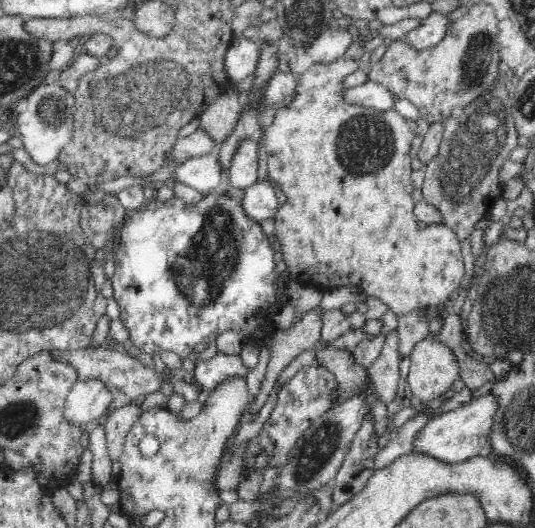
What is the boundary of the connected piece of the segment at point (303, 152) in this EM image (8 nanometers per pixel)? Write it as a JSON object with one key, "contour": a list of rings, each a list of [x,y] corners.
{"contour":[[[357,33],[356,39],[352,41],[351,45],[349,46],[349,49],[343,54],[342,60],[340,63],[315,63],[313,64],[299,79],[299,83],[297,83],[297,87],[295,87],[295,99],[287,106],[280,108],[277,110],[275,116],[273,117],[273,123],[266,127],[265,130],[263,130],[262,134],[258,134],[257,137],[260,137],[261,143],[265,145],[265,153],[267,153],[267,171],[268,171],[268,177],[272,183],[275,184],[279,196],[279,206],[278,211],[275,211],[274,216],[274,235],[273,238],[276,239],[279,243],[281,243],[281,253],[283,255],[281,256],[280,261],[285,261],[285,267],[289,267],[289,271],[291,273],[295,273],[295,275],[299,275],[299,281],[305,281],[305,284],[315,283],[317,285],[317,288],[319,285],[321,287],[355,287],[358,288],[359,291],[365,292],[367,296],[373,296],[374,298],[380,299],[385,305],[388,306],[388,309],[392,310],[395,314],[401,316],[403,314],[407,314],[409,312],[414,312],[416,309],[421,309],[423,305],[435,305],[437,307],[441,307],[441,303],[443,301],[446,301],[447,298],[451,295],[455,295],[455,289],[459,287],[459,283],[463,281],[463,276],[465,275],[465,266],[463,266],[463,255],[461,254],[461,241],[459,241],[457,235],[451,227],[447,227],[444,223],[431,223],[431,225],[427,225],[423,230],[418,229],[416,225],[416,216],[413,214],[414,211],[414,202],[413,202],[413,195],[412,191],[414,189],[413,182],[411,182],[411,155],[409,153],[411,152],[411,141],[413,141],[413,138],[416,136],[415,129],[415,119],[407,119],[407,115],[401,115],[399,114],[399,111],[396,110],[375,110],[375,107],[365,107],[360,106],[357,104],[347,103],[344,99],[344,94],[347,92],[348,89],[346,89],[343,86],[343,81],[346,79],[347,76],[353,74],[354,72],[358,71],[360,68],[360,65],[362,61],[364,61],[364,41],[368,39],[368,33]]]}

